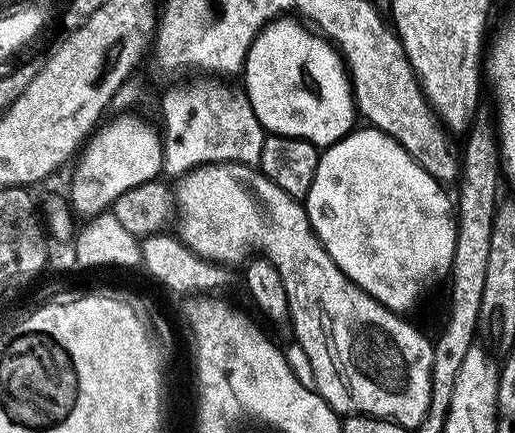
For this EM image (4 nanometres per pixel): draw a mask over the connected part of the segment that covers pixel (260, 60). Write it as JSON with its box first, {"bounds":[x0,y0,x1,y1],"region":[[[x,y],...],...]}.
{"bounds":[244,20,359,151],"region":[[[300,20],[272,21],[258,35],[245,60],[244,77],[244,96],[254,109],[266,134],[310,141],[317,146],[318,150],[324,151],[330,145],[339,144],[343,138],[354,132],[355,126],[358,124],[356,121],[359,121],[359,114],[357,102],[353,99],[353,82],[344,57],[341,56],[332,41],[325,40],[312,28],[302,24]]]}

